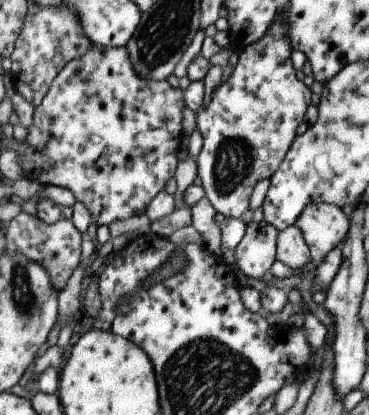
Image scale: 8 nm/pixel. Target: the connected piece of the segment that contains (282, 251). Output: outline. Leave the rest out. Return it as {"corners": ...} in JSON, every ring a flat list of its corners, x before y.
{"corners":[[292,225,279,232,275,259,293,270,302,270,311,261,311,251,301,229]]}

